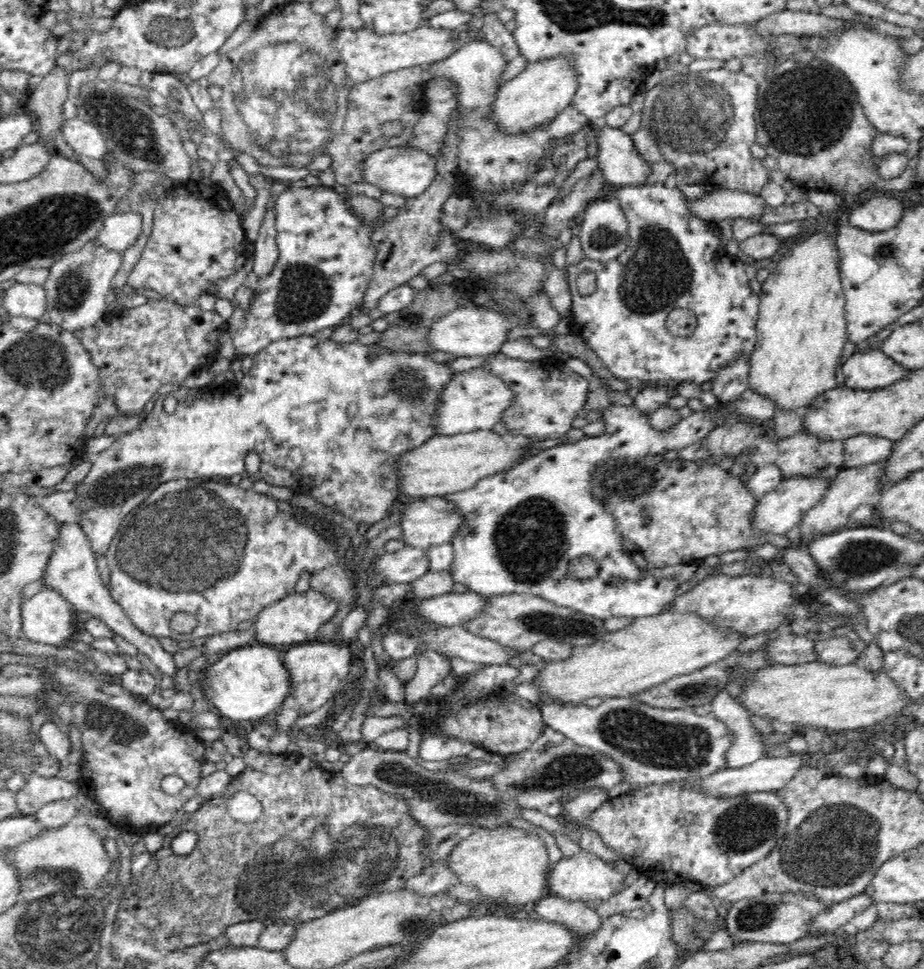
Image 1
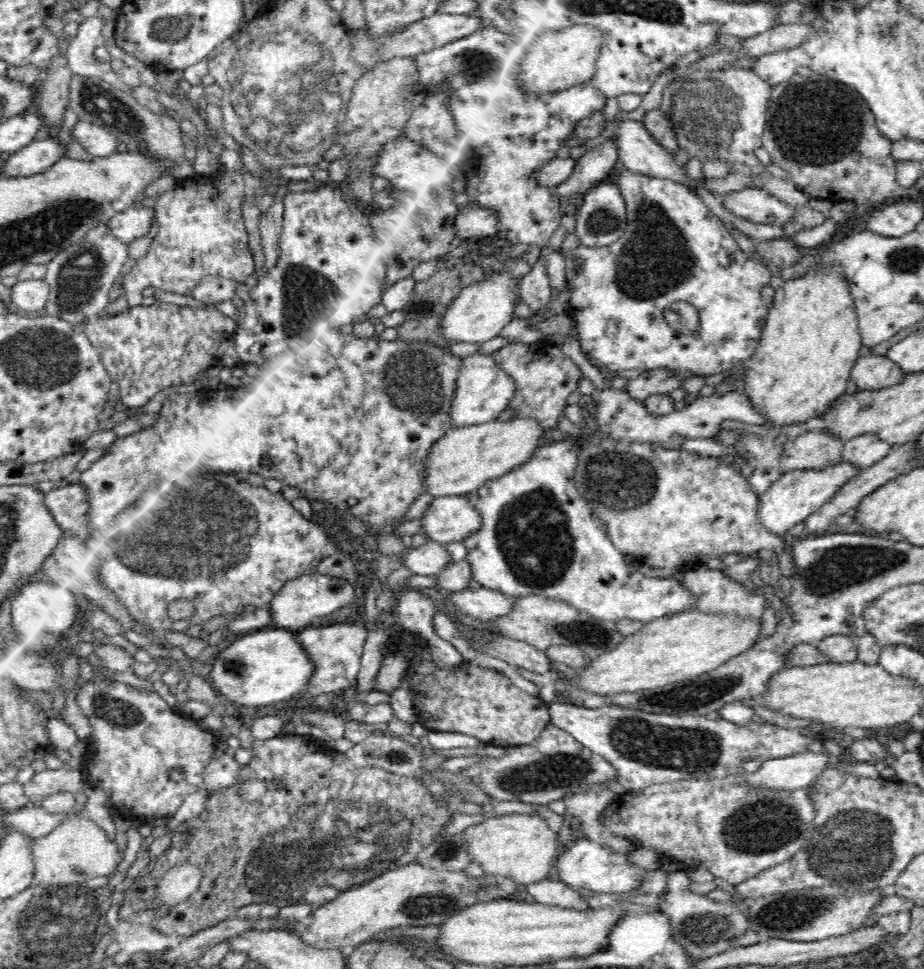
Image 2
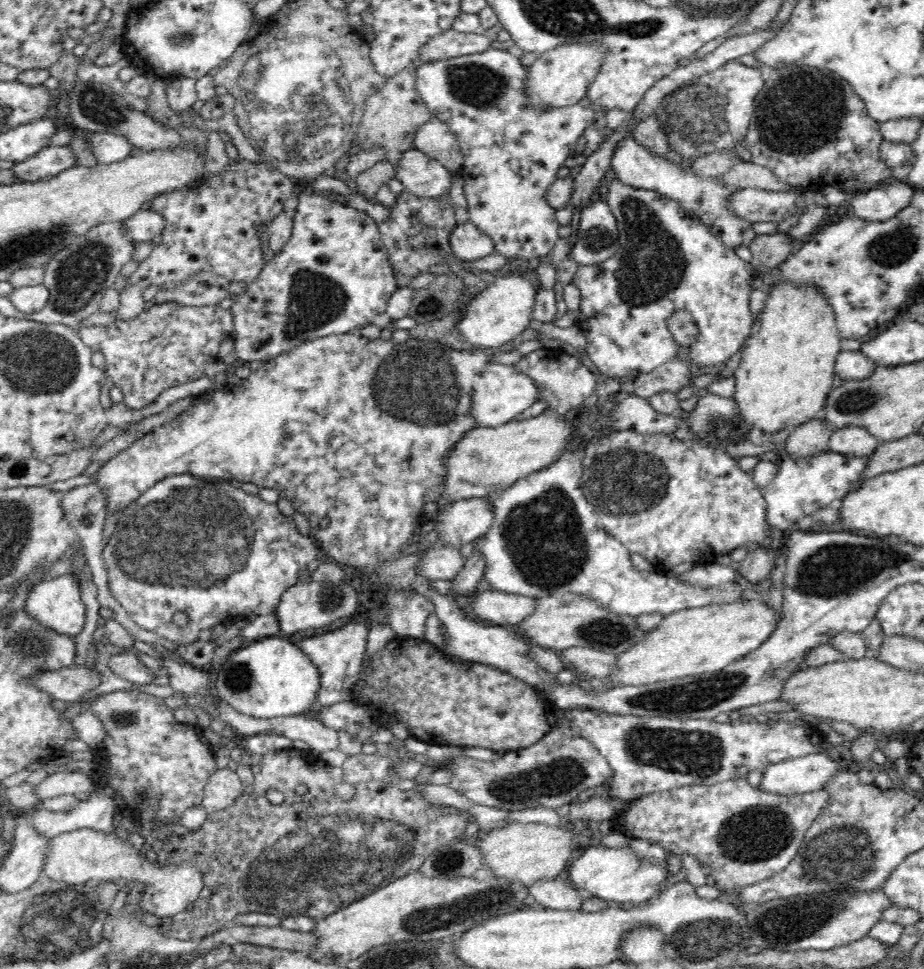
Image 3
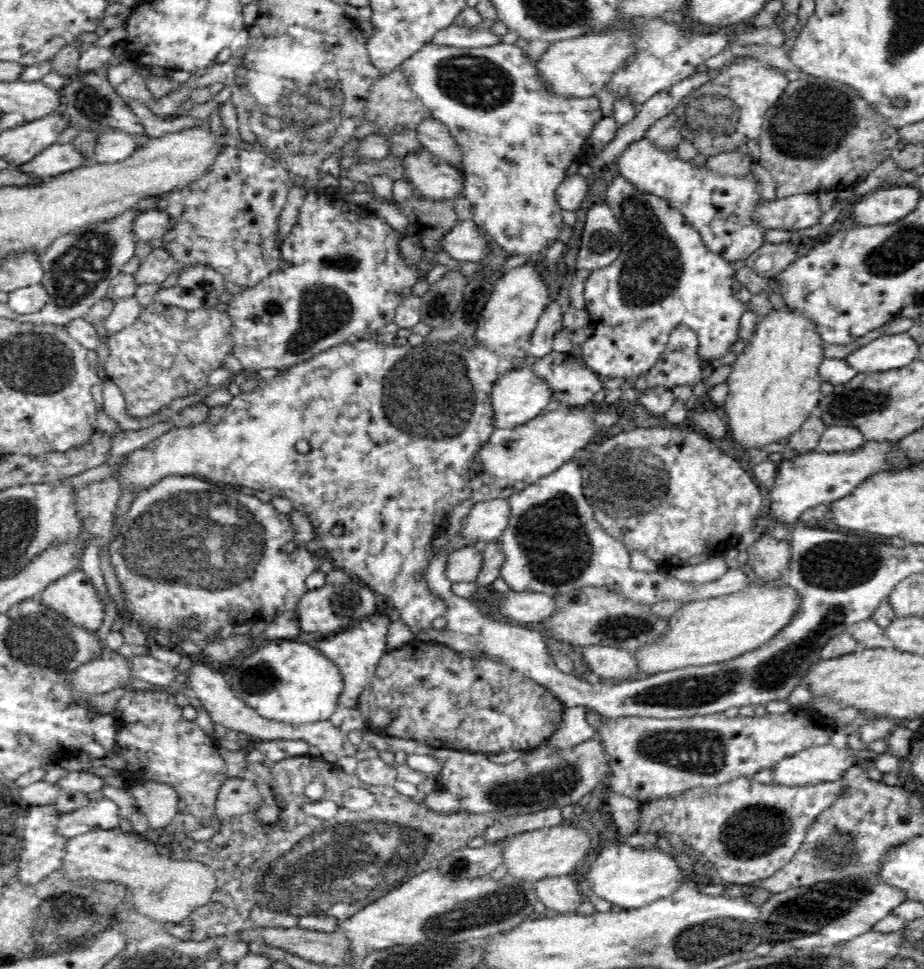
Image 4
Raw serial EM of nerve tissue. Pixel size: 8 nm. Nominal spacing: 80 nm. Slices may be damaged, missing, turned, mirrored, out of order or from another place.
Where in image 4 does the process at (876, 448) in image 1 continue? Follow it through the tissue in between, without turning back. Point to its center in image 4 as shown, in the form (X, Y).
(837, 439)

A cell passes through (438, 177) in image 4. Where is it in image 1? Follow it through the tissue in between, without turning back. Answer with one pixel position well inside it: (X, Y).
(403, 171)

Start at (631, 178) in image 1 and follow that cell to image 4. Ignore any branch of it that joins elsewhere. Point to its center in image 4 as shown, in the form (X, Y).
(722, 208)

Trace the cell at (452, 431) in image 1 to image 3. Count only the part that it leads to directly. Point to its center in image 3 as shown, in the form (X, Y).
(501, 394)

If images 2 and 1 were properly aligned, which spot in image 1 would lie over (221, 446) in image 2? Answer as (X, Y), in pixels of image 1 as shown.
(215, 455)

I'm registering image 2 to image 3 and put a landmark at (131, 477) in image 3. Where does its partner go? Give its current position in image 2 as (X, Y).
(130, 477)

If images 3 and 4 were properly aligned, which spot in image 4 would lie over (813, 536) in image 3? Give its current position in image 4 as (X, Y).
(813, 531)

